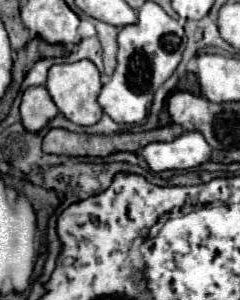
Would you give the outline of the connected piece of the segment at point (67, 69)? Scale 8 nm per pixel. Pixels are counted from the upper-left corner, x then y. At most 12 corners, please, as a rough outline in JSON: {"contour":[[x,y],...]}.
{"contour":[[94,62],[48,72],[54,104],[70,122],[92,126],[102,108]]}

